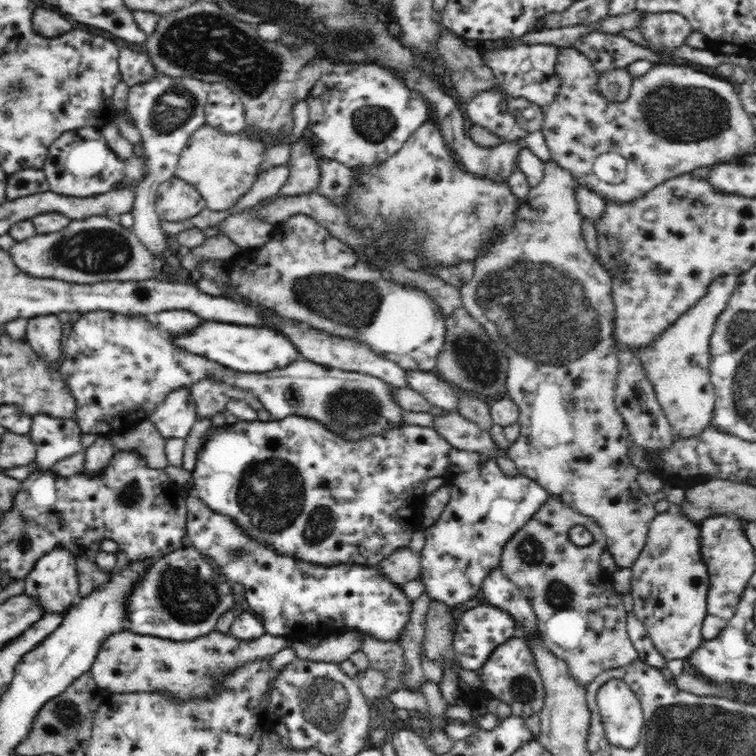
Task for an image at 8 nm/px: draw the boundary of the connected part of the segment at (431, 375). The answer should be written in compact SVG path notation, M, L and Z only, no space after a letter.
M406 370L407 386L431 402L433 406L456 413L458 395L449 383L444 381L435 371Z

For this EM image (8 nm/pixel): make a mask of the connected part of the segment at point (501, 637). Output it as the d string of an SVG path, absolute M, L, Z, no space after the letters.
M478 604L473 609L464 611L456 624L453 640L454 659L460 667L475 671L499 644L514 636L518 636L516 621L508 611L490 604Z

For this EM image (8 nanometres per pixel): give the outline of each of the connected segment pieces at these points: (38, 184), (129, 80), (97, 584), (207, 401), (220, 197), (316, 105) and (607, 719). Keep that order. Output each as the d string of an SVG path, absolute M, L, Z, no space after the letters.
M43 169L19 170L8 176L6 200L14 200L49 191L49 184Z
M124 47L119 50L118 64L121 80L128 87L148 82L158 74L147 54Z
M81 553L80 555L77 555L77 576L78 585L80 585L79 596L90 596L92 592L95 592L107 583L110 583L111 577L114 574L119 574L122 573L123 570L126 570L129 564L130 561L124 562L122 566L116 563L112 572L107 574L106 572L103 572L103 570L100 570L100 567L85 554Z
M204 377L192 384L191 397L194 400L197 419L211 418L216 413L224 411L228 402L243 400L258 413L258 421L272 421L272 413L252 391L232 387L216 377Z
M205 124L193 132L182 149L175 176L195 186L210 210L225 211L254 184L264 152L265 142L252 140L244 131L226 135Z
M324 62L321 71L322 76L306 97L310 112L303 137L321 156L350 168L371 167L398 152L414 131L432 119L422 95L408 88L391 68Z
M608 680L597 690L601 722L609 743L615 749L636 746L643 727L639 700L623 680Z

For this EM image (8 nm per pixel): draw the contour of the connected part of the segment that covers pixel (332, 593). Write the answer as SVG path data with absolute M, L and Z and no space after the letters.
M194 493L186 497L187 530L186 534L202 554L211 563L216 562L222 570L222 577L229 582L244 585L246 602L263 620L264 632L272 636L287 637L292 640L305 640L311 635L324 637L348 629L356 629L366 635L384 642L396 642L404 625L408 622L412 601L406 598L400 587L386 581L380 573L379 565L364 567L360 564L334 564L332 567L319 566L291 556L278 555L271 547L259 540L251 540L236 524L234 518L214 516L214 512Z

